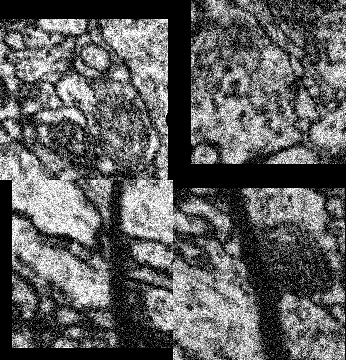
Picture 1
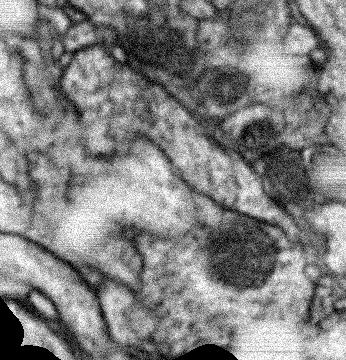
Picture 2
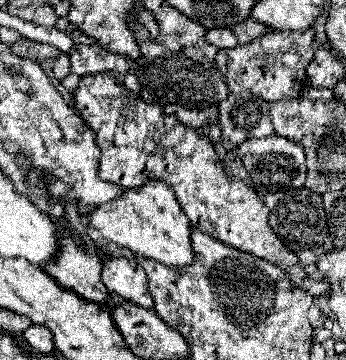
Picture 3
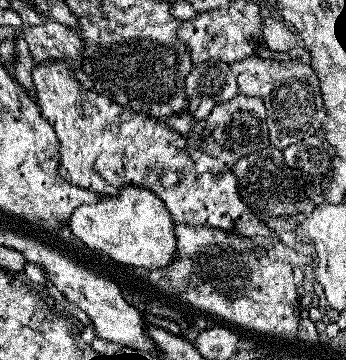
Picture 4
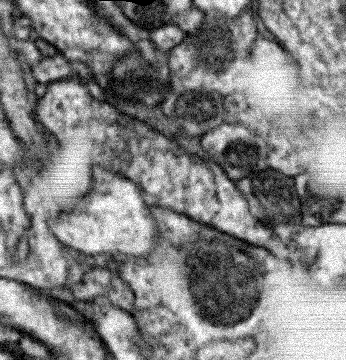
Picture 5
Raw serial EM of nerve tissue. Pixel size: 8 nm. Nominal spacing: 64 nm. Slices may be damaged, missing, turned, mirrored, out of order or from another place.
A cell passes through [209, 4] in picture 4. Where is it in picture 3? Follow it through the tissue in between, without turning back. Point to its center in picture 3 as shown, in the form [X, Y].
[250, 31]

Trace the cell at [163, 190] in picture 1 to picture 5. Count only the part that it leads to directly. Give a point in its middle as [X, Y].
[109, 219]

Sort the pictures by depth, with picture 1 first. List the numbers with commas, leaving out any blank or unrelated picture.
1, 4, 3, 2, 5

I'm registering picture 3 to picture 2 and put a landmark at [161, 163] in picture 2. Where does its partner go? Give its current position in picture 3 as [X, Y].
[159, 191]

